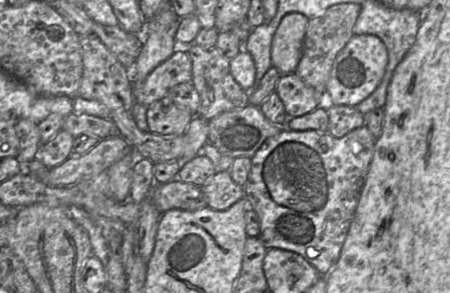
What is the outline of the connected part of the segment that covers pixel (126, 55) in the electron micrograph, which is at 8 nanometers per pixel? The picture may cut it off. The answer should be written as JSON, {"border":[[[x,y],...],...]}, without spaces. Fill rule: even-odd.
{"border":[[[94,22],[93,33],[125,68],[131,67],[141,52],[142,43],[139,38],[124,31],[119,24],[105,26]]]}

